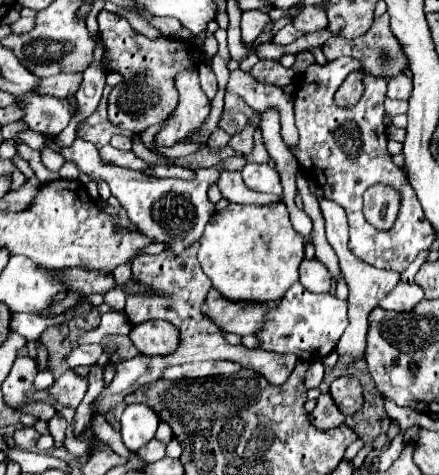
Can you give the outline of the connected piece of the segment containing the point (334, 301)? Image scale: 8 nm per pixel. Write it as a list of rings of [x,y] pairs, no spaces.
[[[296,282],[278,300],[278,306],[270,308],[270,312],[266,312],[264,326],[254,336],[260,342],[260,346],[258,346],[260,350],[278,352],[278,354],[296,354],[304,362],[316,362],[316,360],[322,360],[324,356],[328,356],[336,348],[336,344],[338,344],[340,336],[344,334],[346,326],[348,326],[348,306],[346,306],[346,300],[340,300],[334,294],[314,294],[314,292],[306,290],[300,282]]]

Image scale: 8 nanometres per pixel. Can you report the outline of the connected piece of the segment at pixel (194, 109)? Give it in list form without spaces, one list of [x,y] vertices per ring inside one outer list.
[[[198,68],[180,70],[174,78],[174,86],[180,94],[180,100],[174,114],[166,120],[162,130],[156,134],[156,142],[160,146],[176,144],[188,132],[196,130],[208,118],[210,112],[210,100],[200,88]]]

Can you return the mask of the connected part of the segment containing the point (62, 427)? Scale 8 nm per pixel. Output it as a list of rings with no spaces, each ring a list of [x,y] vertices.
[[[57,412],[54,417],[48,422],[48,427],[51,435],[55,439],[55,447],[58,448],[65,440],[65,431],[67,428],[67,421],[61,412]]]

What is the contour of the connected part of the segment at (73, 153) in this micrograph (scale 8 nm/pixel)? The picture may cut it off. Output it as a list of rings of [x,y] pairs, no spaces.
[[[76,138],[70,148],[60,148],[60,154],[66,160],[76,162],[78,170],[90,174],[92,178],[102,178],[110,184],[112,196],[120,202],[120,206],[128,212],[128,218],[134,228],[138,228],[144,236],[148,236],[154,242],[162,242],[166,250],[170,250],[174,256],[184,252],[188,246],[198,242],[202,238],[206,222],[214,214],[214,204],[208,200],[208,188],[218,182],[222,170],[242,170],[246,164],[244,154],[234,154],[224,160],[222,166],[210,166],[210,168],[198,168],[194,170],[196,176],[192,180],[180,180],[180,178],[152,178],[138,170],[118,168],[112,164],[104,164],[98,156],[98,148],[86,140]]]

